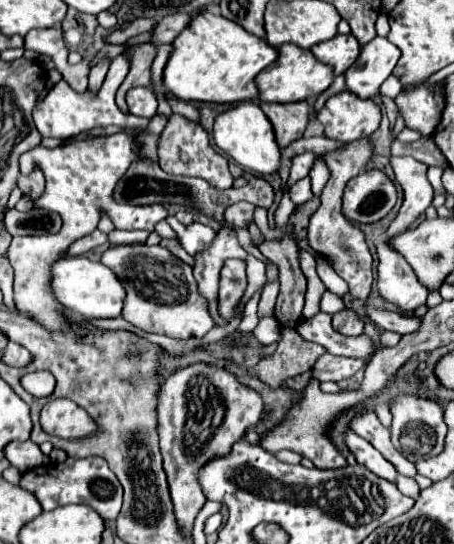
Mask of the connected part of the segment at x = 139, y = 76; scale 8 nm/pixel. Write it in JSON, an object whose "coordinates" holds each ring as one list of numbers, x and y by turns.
{"coordinates":[[140,44,140,46,128,48,126,52,130,54,132,70,130,70,126,82,118,89,116,103,123,112,129,113,125,101,126,93,134,86,142,86,142,82,152,82,151,66,154,61,154,54,156,54,156,48,152,44]]}

